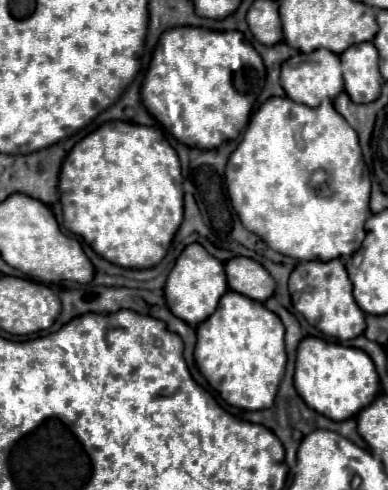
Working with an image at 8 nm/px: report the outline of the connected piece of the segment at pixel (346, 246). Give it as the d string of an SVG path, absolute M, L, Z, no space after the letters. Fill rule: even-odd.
M270 98L266 104L262 104L260 110L252 116L240 146L228 160L226 182L232 206L246 230L258 234L272 250L284 256L302 262L328 262L354 254L364 240L364 222L370 216L370 178L364 176L364 160L356 132L334 110L332 102L324 102L320 108L308 108L288 98ZM316 170L324 170L328 174L328 196L314 192L310 184L310 178Z

